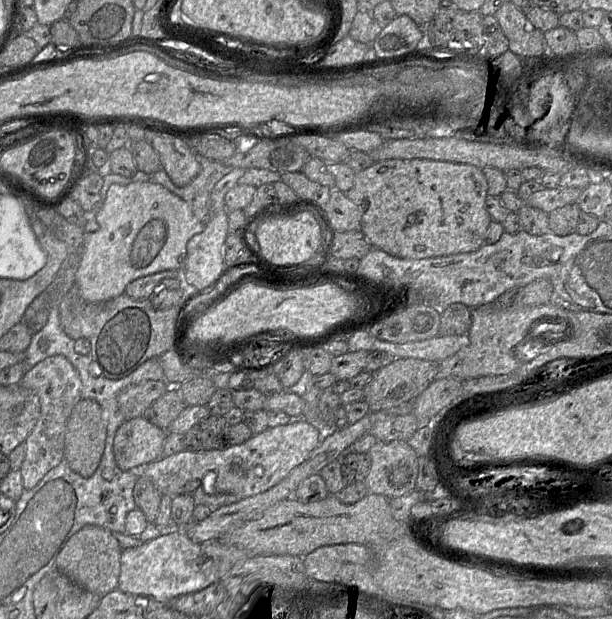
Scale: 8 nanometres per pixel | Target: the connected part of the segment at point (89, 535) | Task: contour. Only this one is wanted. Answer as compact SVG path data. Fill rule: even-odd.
M87 524L72 535L56 558L56 569L80 587L99 596L118 587L122 548L113 532L94 524Z

